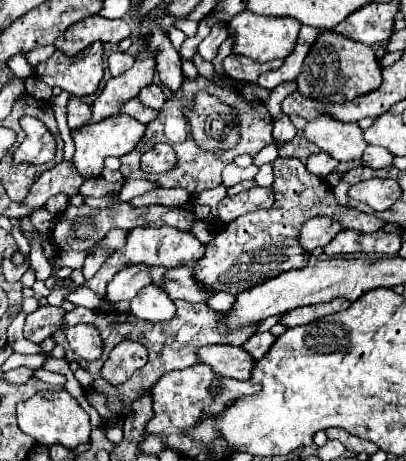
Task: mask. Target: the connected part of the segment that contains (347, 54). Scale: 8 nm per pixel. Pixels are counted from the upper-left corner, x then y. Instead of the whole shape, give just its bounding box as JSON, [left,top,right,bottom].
[295,30,381,102]

